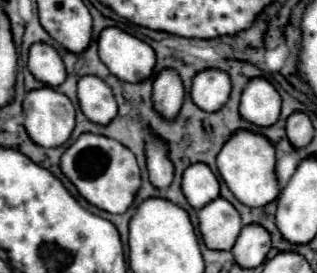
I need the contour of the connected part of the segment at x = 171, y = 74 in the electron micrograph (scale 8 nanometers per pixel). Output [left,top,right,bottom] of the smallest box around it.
[152,69,184,121]

